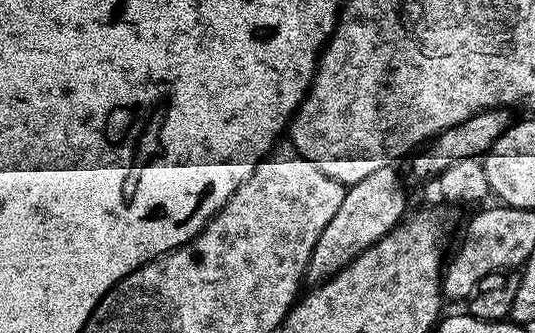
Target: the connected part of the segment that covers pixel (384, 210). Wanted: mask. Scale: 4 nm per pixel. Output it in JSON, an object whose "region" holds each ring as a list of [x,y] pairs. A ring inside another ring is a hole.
{"region":[[[397,167],[381,168],[368,174],[368,178],[360,178],[360,182],[349,185],[344,194],[344,202],[336,209],[332,222],[324,226],[324,234],[320,234],[320,242],[316,242],[316,250],[312,250],[312,258],[306,267],[305,283],[310,286],[323,284],[332,279],[344,266],[348,266],[368,246],[380,242],[380,238],[388,235],[397,224],[401,224],[407,215],[406,192],[402,189],[402,180],[398,177]]]}

